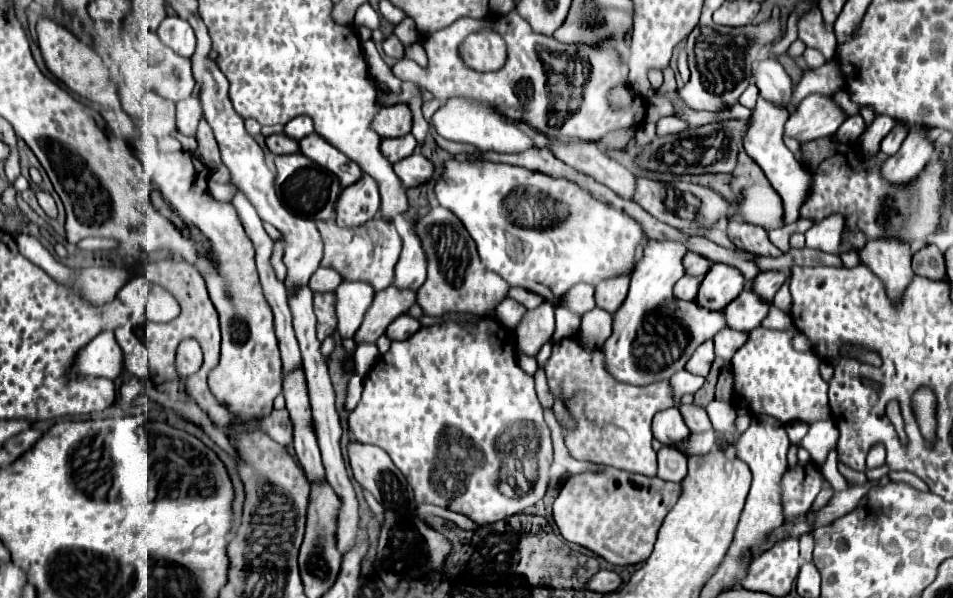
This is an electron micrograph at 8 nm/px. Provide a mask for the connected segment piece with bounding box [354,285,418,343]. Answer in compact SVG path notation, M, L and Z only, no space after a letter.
M390 285L384 291L378 291L374 297L374 305L368 309L364 323L358 329L358 337L354 341L376 341L380 335L386 333L388 325L402 313L408 313L408 309L416 303L416 291L414 289L398 289L396 285Z

